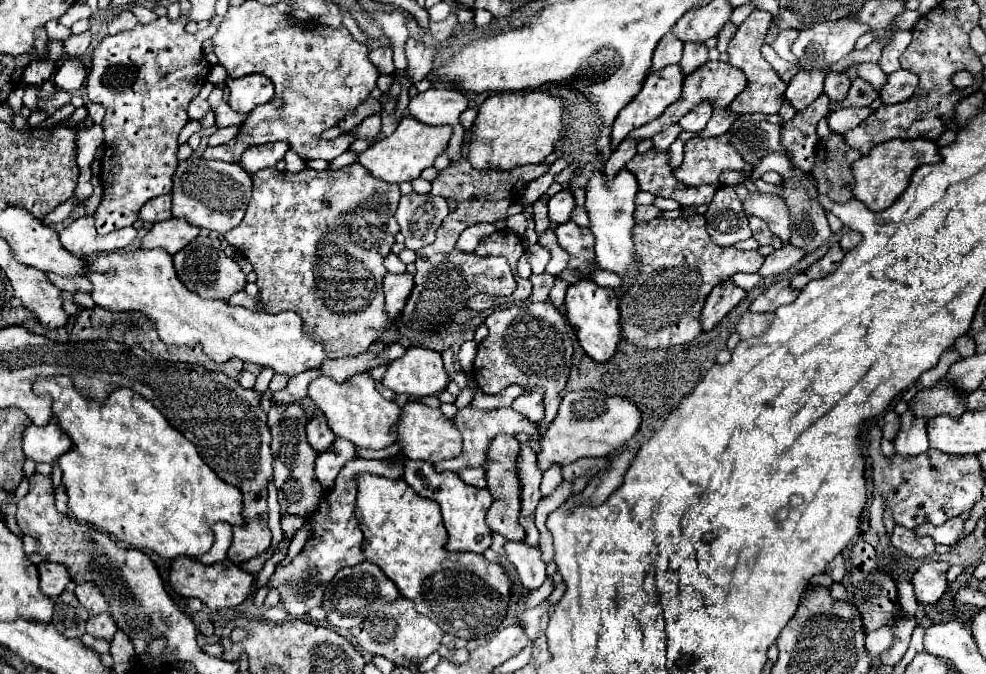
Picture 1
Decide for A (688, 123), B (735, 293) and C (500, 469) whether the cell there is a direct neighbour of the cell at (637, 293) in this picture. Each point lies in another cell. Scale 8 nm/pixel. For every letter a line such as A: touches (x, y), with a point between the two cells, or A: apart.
A: apart
B: touches (706, 300)
C: apart

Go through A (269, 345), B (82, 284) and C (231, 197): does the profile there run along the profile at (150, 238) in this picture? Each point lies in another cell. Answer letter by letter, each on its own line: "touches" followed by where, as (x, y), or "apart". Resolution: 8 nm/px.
A: touches (157, 247)
B: apart
C: touches (186, 221)

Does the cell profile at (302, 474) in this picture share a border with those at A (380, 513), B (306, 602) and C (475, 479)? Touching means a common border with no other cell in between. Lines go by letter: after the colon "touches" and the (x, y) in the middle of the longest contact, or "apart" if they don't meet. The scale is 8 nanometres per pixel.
A: apart
B: touches (318, 505)
C: apart

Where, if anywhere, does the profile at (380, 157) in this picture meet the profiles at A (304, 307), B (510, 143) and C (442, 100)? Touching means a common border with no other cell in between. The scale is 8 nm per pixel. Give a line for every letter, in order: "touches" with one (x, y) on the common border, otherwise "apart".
A: touches (375, 177)
B: apart
C: touches (434, 125)

